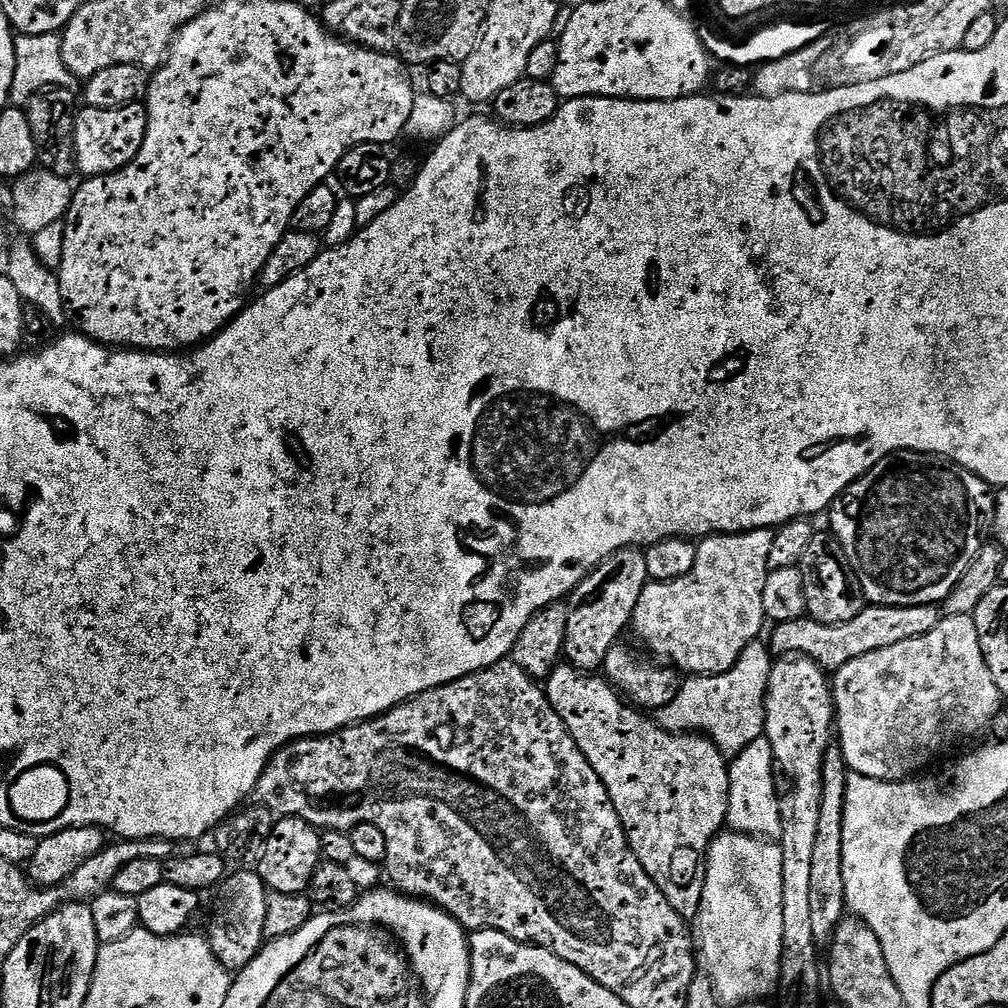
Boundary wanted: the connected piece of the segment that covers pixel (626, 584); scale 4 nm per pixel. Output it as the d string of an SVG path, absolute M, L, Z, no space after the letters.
M623 548L596 565L570 596L564 639L567 663L582 672L595 673L624 628L631 625L634 606L638 606L638 598L649 582L646 558L640 548Z

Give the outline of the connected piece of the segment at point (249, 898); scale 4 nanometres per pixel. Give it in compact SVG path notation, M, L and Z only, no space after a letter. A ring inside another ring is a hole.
M254 870L225 875L219 885L216 896L216 909L212 912L212 921L208 924L206 939L212 952L229 970L239 970L256 957L266 937L266 902L269 889L265 888L262 878Z

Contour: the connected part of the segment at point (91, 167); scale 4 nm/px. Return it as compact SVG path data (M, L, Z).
M143 103L123 104L121 108L81 107L76 113L74 150L79 175L84 178L119 172L142 150L146 138L148 110Z

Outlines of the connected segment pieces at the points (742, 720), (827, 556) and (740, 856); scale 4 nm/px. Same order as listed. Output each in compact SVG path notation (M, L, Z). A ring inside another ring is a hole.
M751 640L735 665L712 676L689 675L672 702L655 713L660 727L677 734L696 733L708 737L725 754L741 752L750 742L764 735L764 696L768 675L774 663L767 643ZM769 656L769 657L768 657Z
M817 531L812 535L810 546L806 546L806 554L798 565L804 576L807 615L823 624L850 622L850 618L857 616L866 606L864 593L860 591L856 571L850 566L842 546L835 536L824 532Z
M731 830L713 836L706 849L704 885L694 917L694 944L721 1005L756 1000L779 985L782 922L772 922L772 910L764 908L764 894L770 884L782 882L782 878L772 878L772 856L774 842Z

